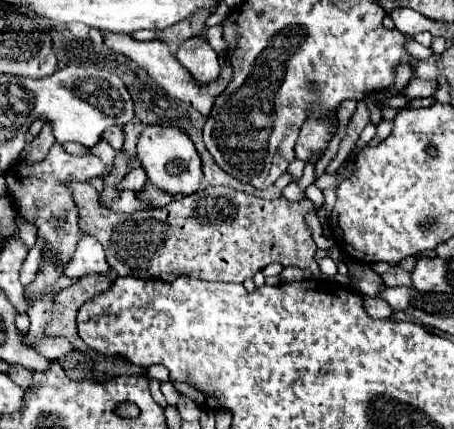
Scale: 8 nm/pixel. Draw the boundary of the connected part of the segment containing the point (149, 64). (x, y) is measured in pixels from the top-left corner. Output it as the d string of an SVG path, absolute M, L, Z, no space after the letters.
M109 34L109 38L105 38L105 46L117 54L123 54L125 58L129 58L131 62L135 62L137 66L141 66L169 96L179 98L189 102L195 110L199 110L203 116L209 116L211 106L215 102L215 98L225 90L225 86L229 84L231 76L233 76L233 68L229 64L229 60L221 60L221 74L215 82L209 82L205 86L197 86L197 82L193 82L191 74L177 62L177 58L171 54L171 50L165 46L165 42L157 42L157 40L147 40L147 42L139 42L135 38L131 38L129 34Z

